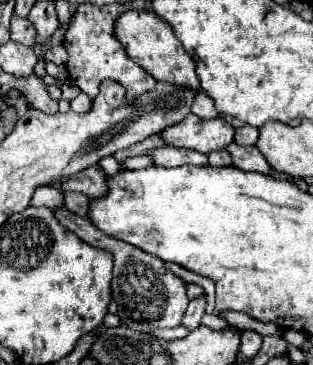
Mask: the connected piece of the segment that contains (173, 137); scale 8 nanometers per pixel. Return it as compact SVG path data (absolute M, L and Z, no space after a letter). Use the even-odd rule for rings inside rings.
M190 113L180 123L164 129L162 137L168 145L210 153L216 149L226 149L234 141L234 133L234 127L224 117L198 119Z

